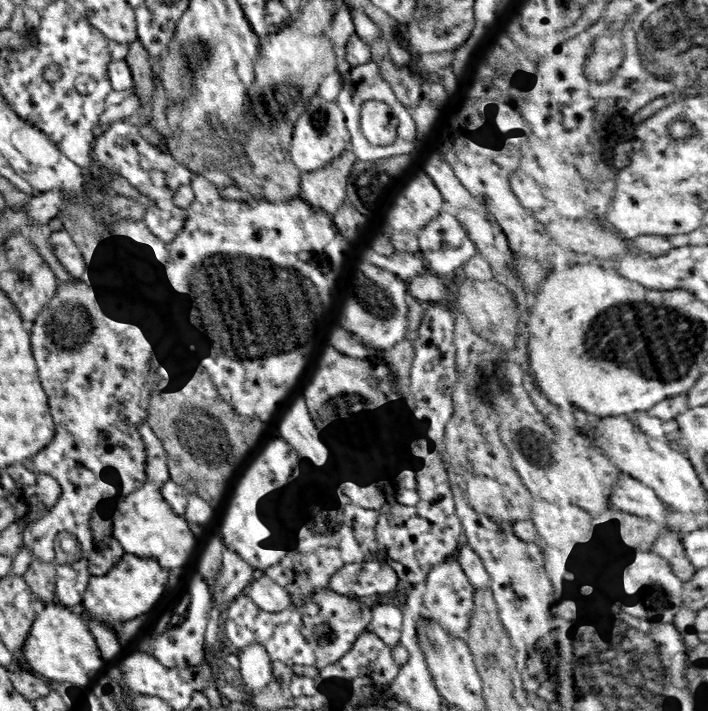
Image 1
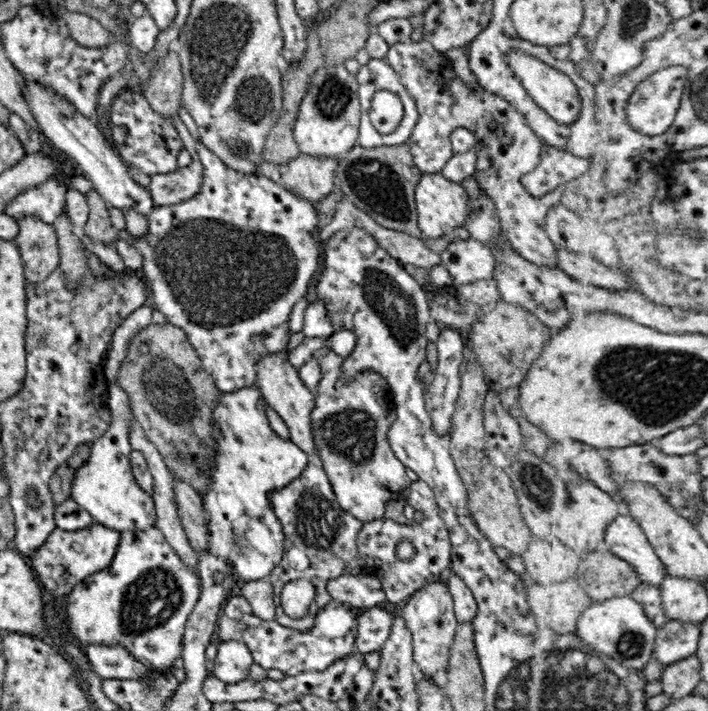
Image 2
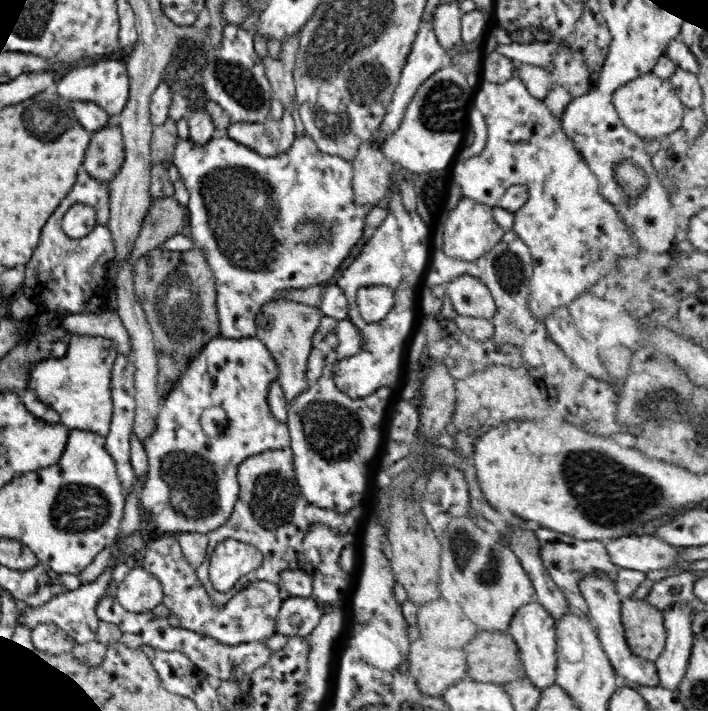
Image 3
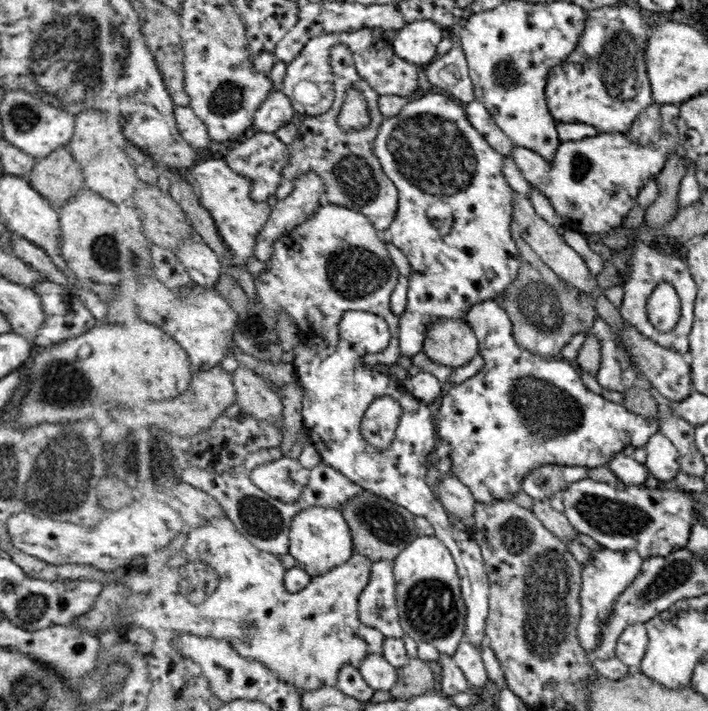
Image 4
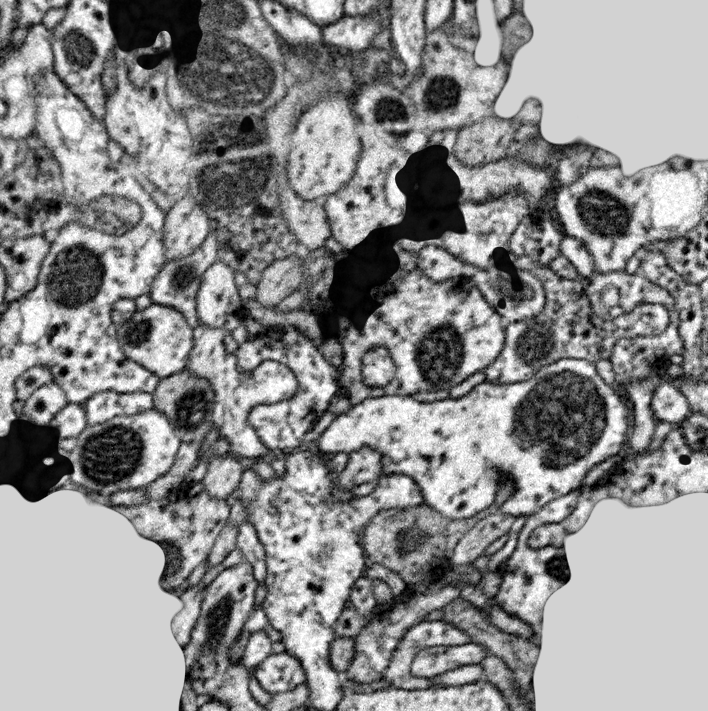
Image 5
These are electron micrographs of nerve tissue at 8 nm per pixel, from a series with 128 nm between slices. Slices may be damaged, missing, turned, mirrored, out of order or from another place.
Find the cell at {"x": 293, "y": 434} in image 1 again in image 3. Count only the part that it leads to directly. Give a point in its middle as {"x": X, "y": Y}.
{"x": 285, "y": 327}

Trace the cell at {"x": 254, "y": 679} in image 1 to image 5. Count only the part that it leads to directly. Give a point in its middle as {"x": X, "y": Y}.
{"x": 670, "y": 405}

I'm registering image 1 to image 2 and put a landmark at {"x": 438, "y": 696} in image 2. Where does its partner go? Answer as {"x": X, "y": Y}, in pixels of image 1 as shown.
{"x": 466, "y": 675}

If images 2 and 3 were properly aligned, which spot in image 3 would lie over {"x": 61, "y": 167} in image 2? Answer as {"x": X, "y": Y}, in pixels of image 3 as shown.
{"x": 155, "y": 73}

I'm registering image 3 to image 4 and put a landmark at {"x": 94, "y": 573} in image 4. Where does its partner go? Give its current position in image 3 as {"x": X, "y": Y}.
{"x": 682, "y": 318}

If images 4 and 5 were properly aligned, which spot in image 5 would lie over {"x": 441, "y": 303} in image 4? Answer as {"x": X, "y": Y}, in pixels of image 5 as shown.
{"x": 414, "y": 437}

